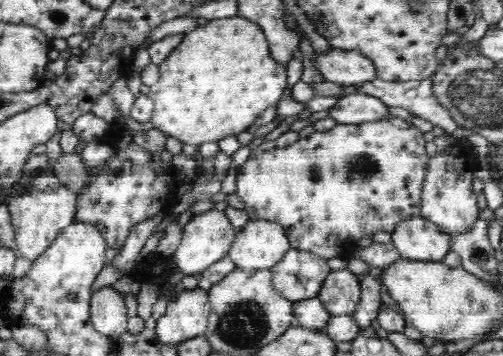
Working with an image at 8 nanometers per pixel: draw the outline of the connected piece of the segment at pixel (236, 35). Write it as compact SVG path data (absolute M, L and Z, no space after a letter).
M244 17L208 20L205 25L194 27L184 34L182 43L159 65L160 77L149 87L147 96L154 101L152 127L174 137L182 144L200 146L216 143L224 137L236 136L247 130L258 115L270 105L277 104L288 87L286 70L274 61L265 36L258 24Z

